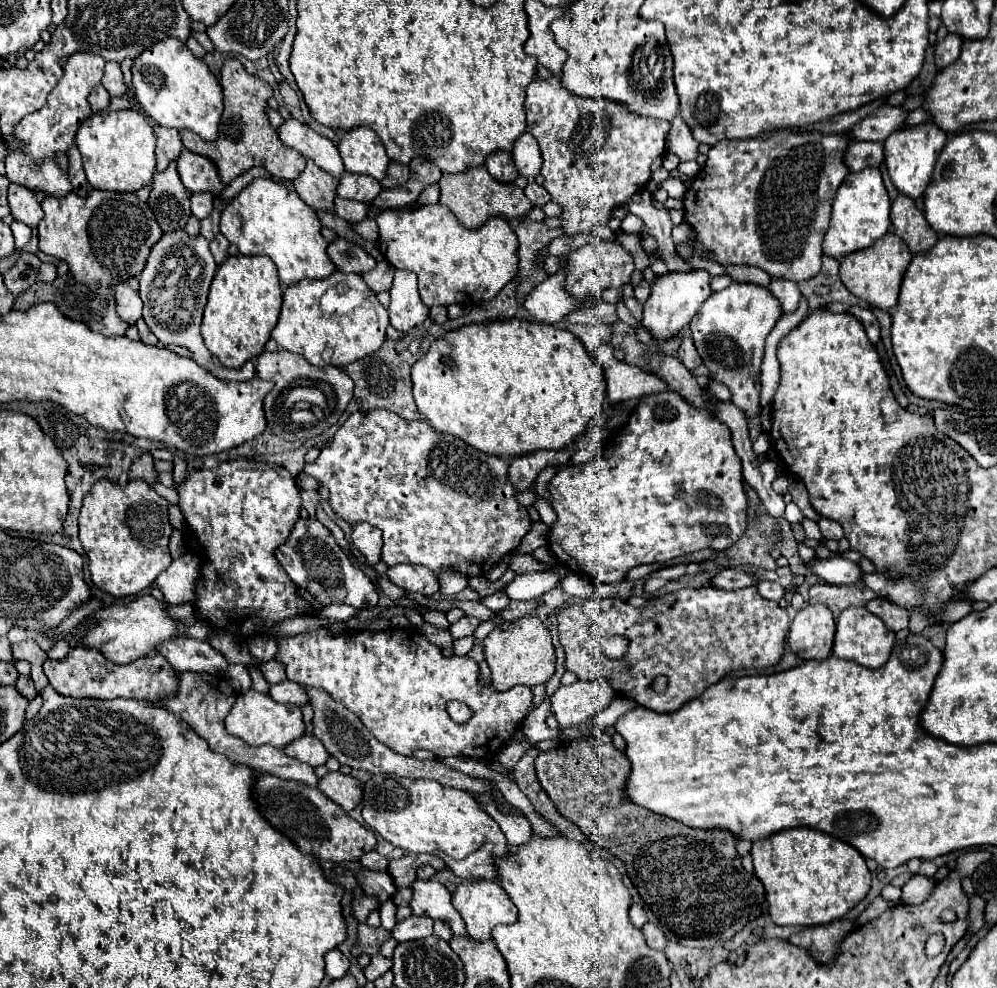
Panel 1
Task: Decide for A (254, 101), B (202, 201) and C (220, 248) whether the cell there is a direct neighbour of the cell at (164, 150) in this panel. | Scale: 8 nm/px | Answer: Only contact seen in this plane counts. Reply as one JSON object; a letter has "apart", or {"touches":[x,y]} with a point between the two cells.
{"A":{"touches":[180,139]},"B":"apart","C":"apart"}

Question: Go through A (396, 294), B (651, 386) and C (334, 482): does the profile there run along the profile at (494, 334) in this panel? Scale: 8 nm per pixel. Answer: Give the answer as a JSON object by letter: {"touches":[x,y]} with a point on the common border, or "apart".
{"A":"apart","B":{"touches":[603,375]},"C":{"touches":[463,440]}}

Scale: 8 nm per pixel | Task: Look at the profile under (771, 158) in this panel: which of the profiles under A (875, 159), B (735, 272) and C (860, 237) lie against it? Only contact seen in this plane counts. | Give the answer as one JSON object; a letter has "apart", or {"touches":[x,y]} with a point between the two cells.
{"A":{"touches":[844,160]},"B":{"touches":[750,265]},"C":{"touches":[830,212]}}

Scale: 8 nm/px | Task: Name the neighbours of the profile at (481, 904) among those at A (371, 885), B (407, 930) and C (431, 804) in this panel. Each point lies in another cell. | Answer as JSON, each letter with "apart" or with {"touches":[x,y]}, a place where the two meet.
{"A":"apart","B":"apart","C":{"touches":[477,879]}}

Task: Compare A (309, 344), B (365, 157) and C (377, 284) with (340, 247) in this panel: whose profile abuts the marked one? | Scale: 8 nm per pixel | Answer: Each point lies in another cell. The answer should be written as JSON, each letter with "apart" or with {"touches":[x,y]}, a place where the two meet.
{"A":{"touches":[349,272]},"B":"apart","C":{"touches":[370,269]}}

